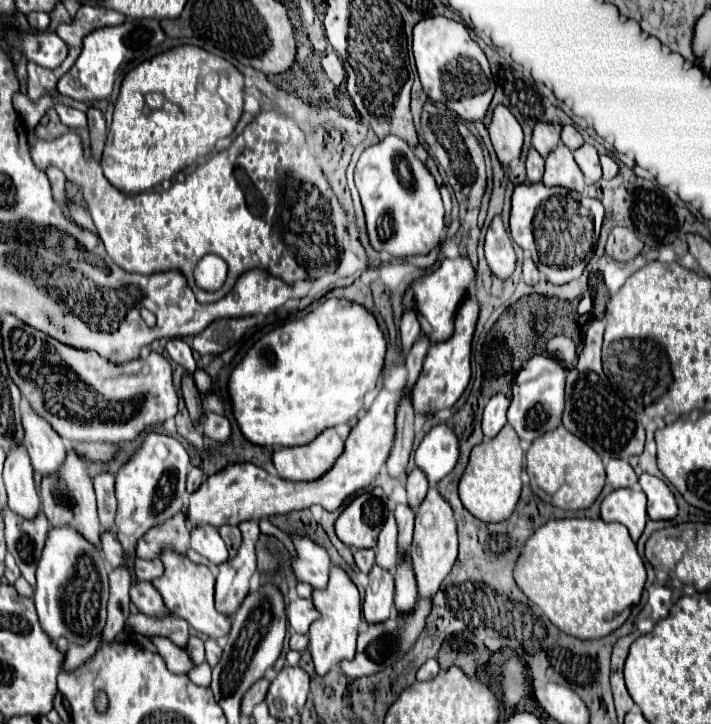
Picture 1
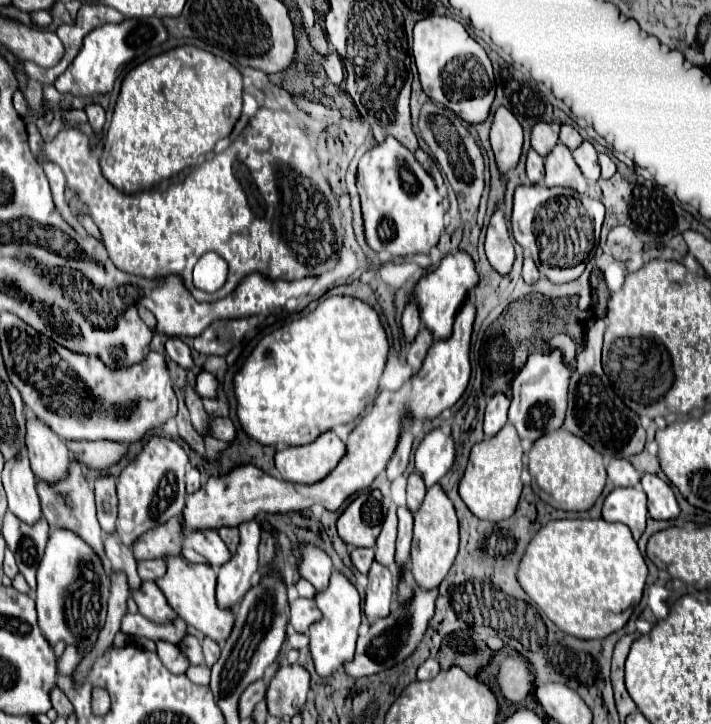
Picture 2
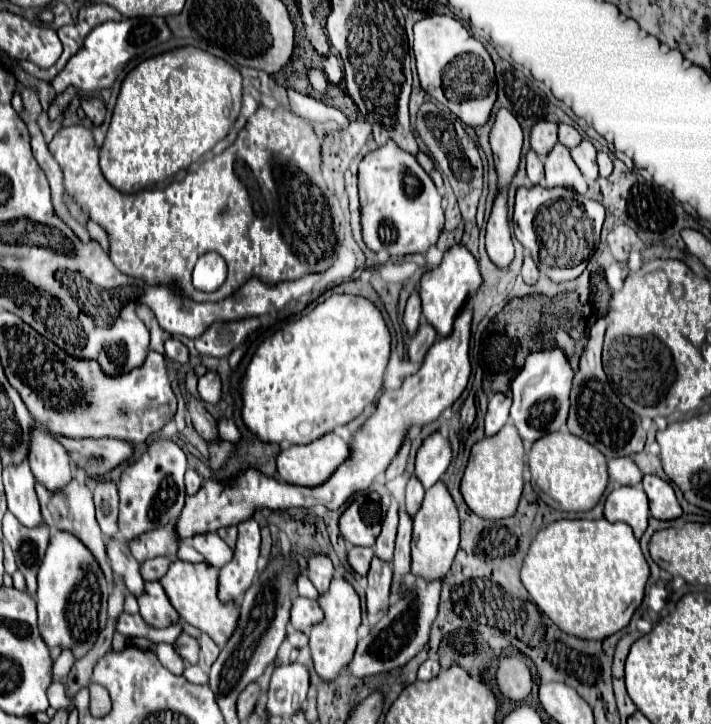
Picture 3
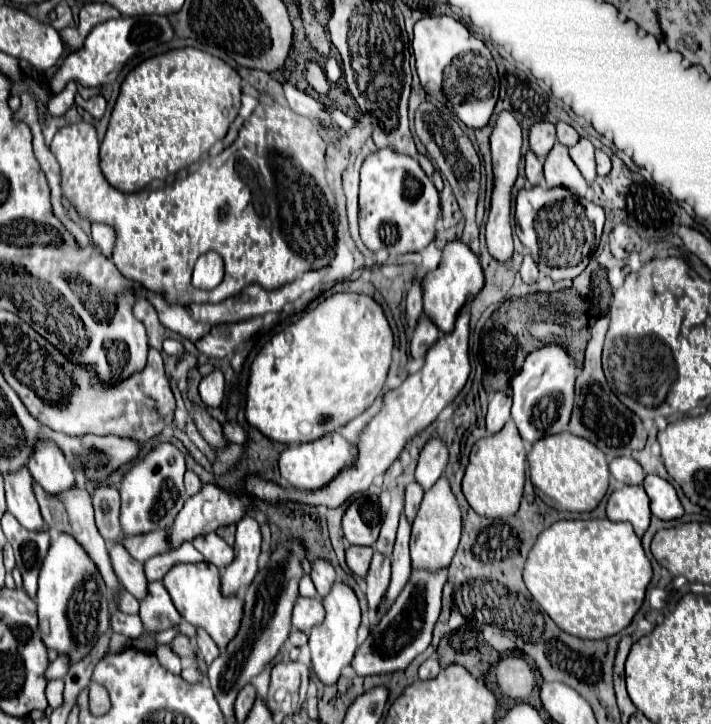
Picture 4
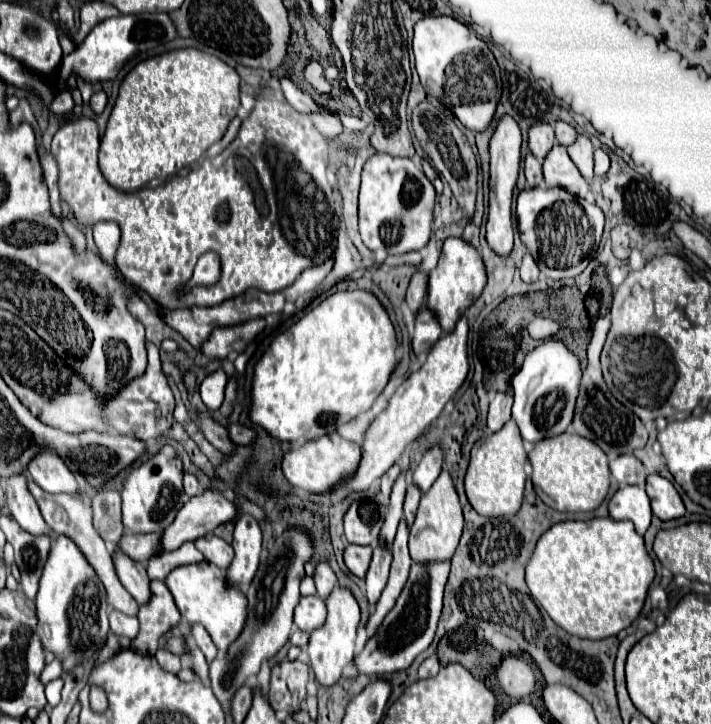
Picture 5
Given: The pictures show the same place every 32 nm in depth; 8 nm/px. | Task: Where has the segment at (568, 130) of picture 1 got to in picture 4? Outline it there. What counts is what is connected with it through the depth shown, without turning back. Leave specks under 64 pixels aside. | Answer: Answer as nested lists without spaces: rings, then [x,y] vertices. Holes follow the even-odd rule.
[[[566,122],[556,124],[556,136],[558,136],[558,142],[564,144],[564,146],[574,146],[578,142],[578,138],[580,138],[578,132]]]

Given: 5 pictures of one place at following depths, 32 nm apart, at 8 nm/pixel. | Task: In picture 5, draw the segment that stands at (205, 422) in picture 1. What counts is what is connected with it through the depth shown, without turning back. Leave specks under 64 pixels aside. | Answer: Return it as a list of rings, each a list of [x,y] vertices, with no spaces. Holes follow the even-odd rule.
[[[232,424],[232,426],[228,428],[228,432],[230,432],[230,438],[232,438],[236,444],[242,444],[242,446],[248,446],[248,444],[252,444],[252,442],[256,440],[256,430],[244,428],[244,426],[240,426],[240,424]]]

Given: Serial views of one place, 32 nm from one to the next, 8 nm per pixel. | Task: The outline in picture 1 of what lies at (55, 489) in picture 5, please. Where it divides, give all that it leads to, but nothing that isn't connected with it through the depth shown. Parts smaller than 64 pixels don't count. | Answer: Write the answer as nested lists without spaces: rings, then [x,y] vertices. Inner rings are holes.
[[[26,404],[22,408],[22,422],[26,430],[24,446],[28,448],[34,472],[42,476],[56,474],[60,470],[60,464],[64,464],[64,456],[66,456],[66,446],[62,438],[44,418],[40,418]]]

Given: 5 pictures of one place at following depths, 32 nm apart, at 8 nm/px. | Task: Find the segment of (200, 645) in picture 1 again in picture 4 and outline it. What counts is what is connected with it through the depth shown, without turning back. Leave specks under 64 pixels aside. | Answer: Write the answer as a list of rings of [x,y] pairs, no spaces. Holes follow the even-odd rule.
[[[178,634],[178,636],[176,636],[168,646],[170,646],[170,648],[172,648],[172,652],[174,652],[174,654],[178,654],[178,656],[196,658],[196,650],[194,650],[194,646],[192,646],[190,638],[186,638],[184,634]]]

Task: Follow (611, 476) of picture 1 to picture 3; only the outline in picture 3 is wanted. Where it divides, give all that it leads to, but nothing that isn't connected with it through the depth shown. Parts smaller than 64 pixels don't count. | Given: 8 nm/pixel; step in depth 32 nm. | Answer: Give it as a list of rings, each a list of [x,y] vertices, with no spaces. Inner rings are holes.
[[[630,456],[610,460],[608,472],[610,472],[610,478],[622,486],[638,486],[644,478],[642,470],[634,464],[634,460]]]

